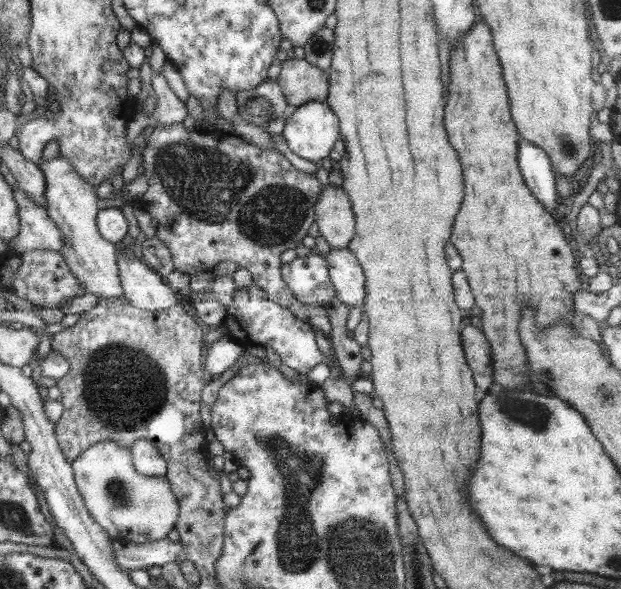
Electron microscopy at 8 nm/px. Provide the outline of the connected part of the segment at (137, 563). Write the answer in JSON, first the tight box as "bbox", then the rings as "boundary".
{"bbox":[112,537,185,573],"boundary":[[[169,537],[143,544],[112,539],[112,549],[116,561],[129,573],[137,569],[148,570],[152,566],[165,566],[176,558],[185,559],[183,543]]]}

